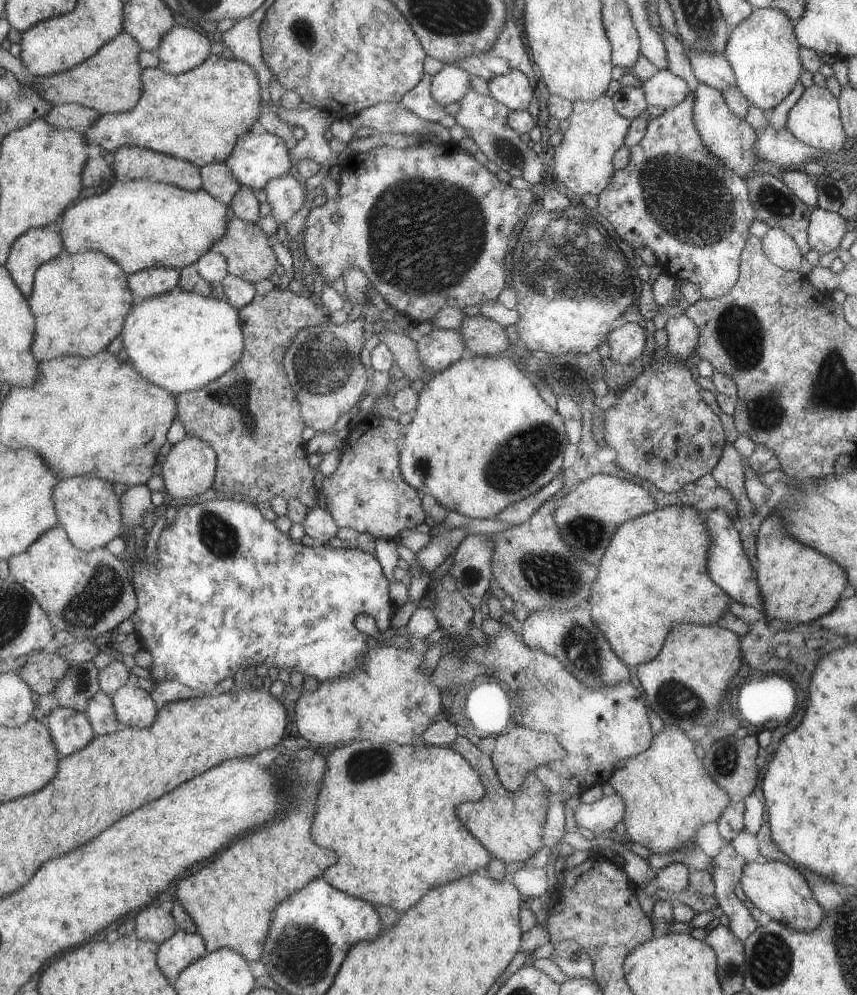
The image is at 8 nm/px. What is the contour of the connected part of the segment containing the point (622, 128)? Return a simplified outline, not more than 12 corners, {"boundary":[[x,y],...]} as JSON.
{"boundary":[[602,95],[575,100],[553,148],[562,189],[597,197],[630,120]]}

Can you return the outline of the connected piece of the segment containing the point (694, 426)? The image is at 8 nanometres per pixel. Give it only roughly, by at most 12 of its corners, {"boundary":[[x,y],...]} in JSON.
{"boundary":[[659,351],[603,408],[617,468],[675,493],[725,436]]}

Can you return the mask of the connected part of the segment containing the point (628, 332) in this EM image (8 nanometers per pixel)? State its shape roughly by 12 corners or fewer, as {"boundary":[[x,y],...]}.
{"boundary":[[621,322],[607,334],[611,360],[631,365],[643,352],[645,332]]}

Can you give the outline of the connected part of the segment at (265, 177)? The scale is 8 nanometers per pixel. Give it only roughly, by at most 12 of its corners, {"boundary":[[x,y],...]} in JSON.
{"boundary":[[259,129],[225,160],[239,183],[264,189],[288,174],[287,142]]}

